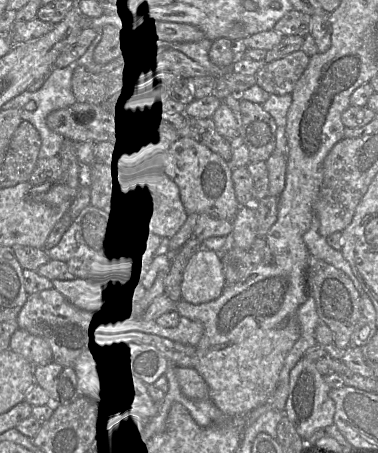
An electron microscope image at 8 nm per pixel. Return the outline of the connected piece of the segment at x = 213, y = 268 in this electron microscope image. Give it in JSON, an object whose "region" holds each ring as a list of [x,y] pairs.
{"region":[[[200,248],[189,259],[181,282],[181,298],[191,304],[202,304],[218,298],[226,280],[220,254]]]}

